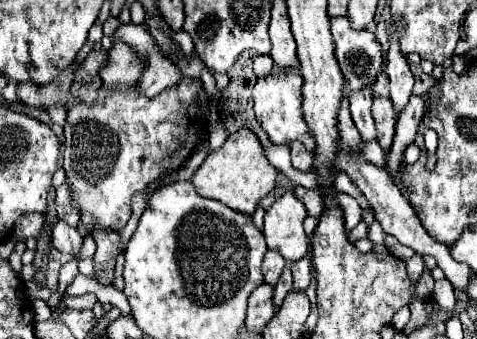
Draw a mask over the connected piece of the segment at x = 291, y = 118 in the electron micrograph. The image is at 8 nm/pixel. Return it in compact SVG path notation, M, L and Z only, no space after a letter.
M287 71L287 73L275 73L265 79L257 79L257 85L253 89L255 99L255 117L261 123L263 131L269 135L273 143L291 143L299 139L311 153L315 153L315 137L303 117L303 95L301 95L303 79L299 71Z

